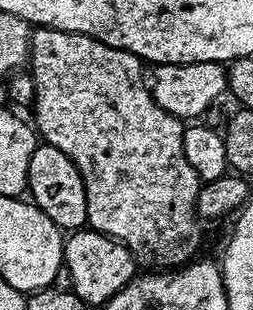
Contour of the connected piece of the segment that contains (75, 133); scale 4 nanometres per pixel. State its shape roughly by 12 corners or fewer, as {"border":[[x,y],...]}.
{"border":[[31,32],[33,123],[140,268],[200,254],[184,124],[144,60]]}

